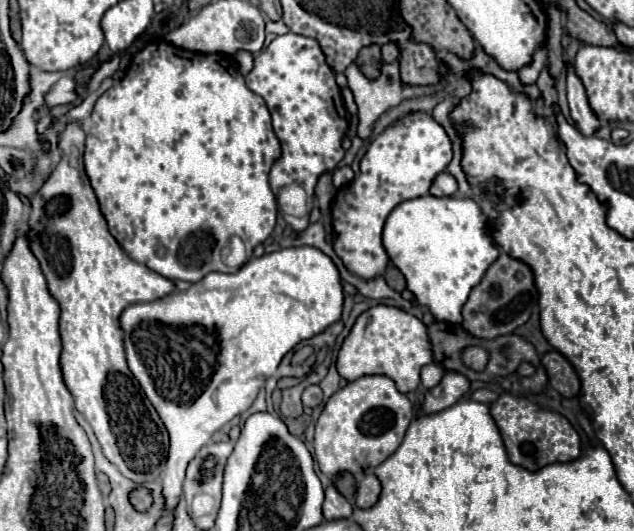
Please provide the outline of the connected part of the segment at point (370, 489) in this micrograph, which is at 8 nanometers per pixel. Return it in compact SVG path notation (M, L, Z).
M367 475L359 485L357 485L357 493L355 493L355 503L361 509L369 509L377 503L381 493L381 485L379 479L375 475Z

